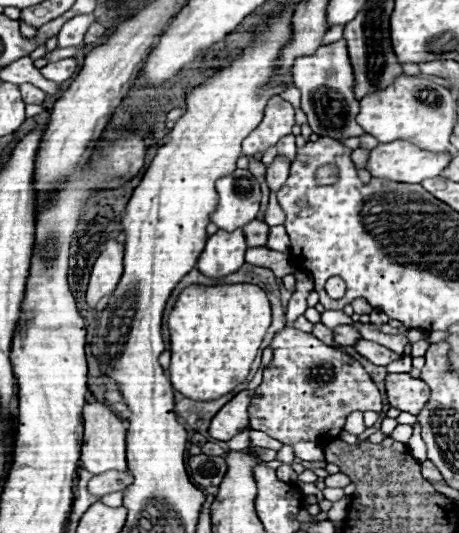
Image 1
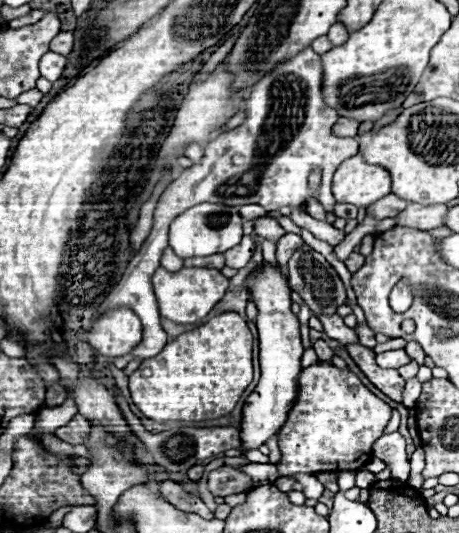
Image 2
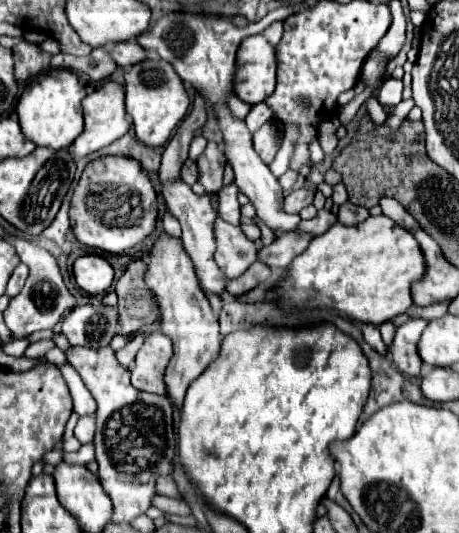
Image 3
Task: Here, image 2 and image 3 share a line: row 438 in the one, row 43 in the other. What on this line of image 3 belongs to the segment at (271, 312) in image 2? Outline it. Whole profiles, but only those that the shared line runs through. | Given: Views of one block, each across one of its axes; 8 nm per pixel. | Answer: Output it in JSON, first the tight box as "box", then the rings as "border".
{"box":[234,34,276,104],"border":[[[264,34],[248,36],[236,54],[238,74],[234,76],[234,94],[246,104],[264,102],[276,86],[276,48]]]}

